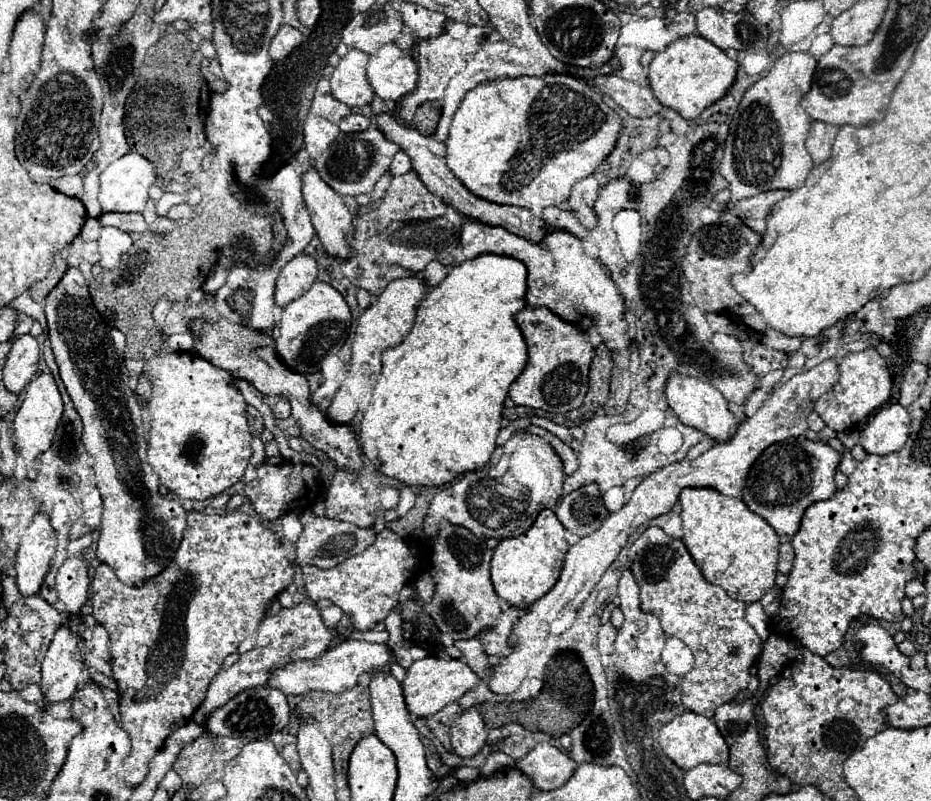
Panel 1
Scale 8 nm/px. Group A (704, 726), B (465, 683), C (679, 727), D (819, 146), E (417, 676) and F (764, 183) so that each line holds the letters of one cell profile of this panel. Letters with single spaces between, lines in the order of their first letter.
A C
B E
D
F

